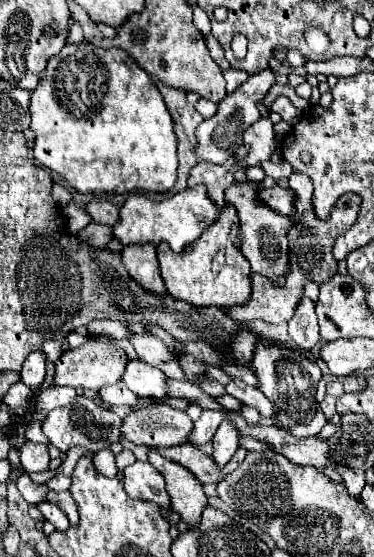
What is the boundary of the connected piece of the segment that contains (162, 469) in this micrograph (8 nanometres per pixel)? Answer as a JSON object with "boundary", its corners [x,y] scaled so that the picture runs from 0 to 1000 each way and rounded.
{"boundary":[[[414,806],[398,810],[398,831],[441,856],[457,914],[484,925],[484,935],[495,935],[505,950],[527,946],[537,939],[537,921],[553,910],[537,867],[511,853],[511,846],[430,820]]]}

